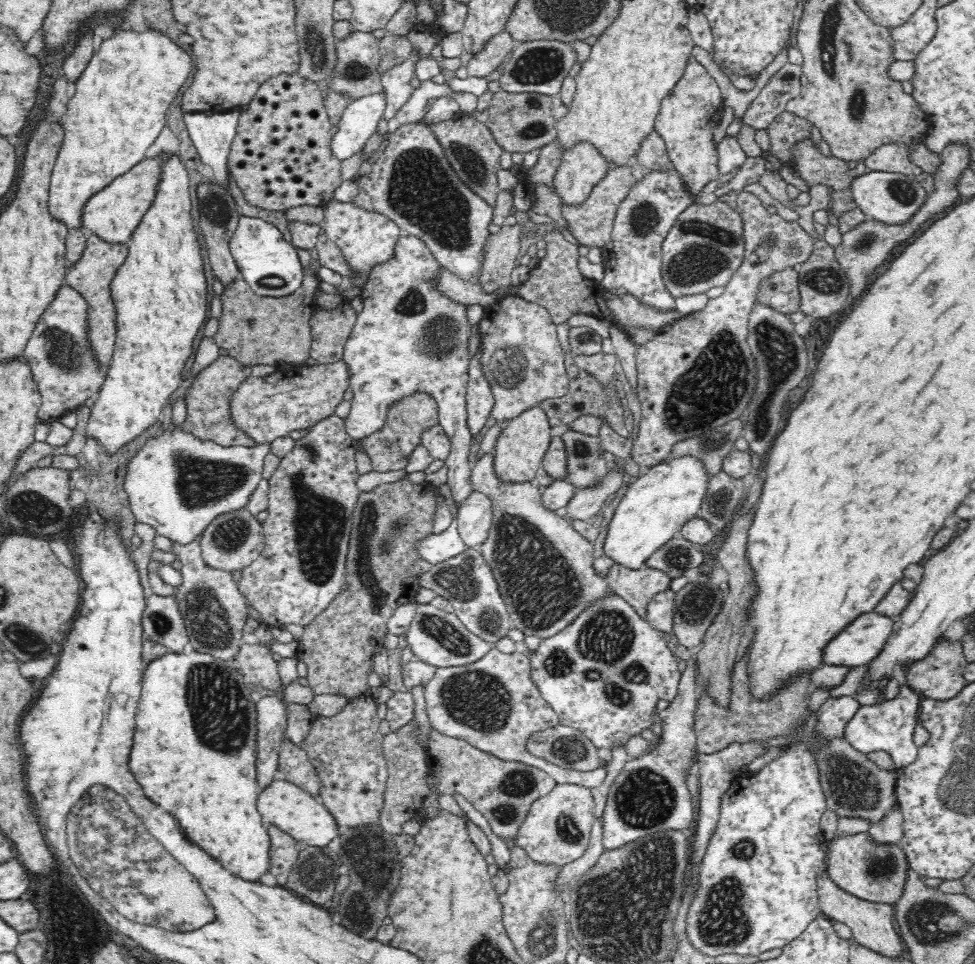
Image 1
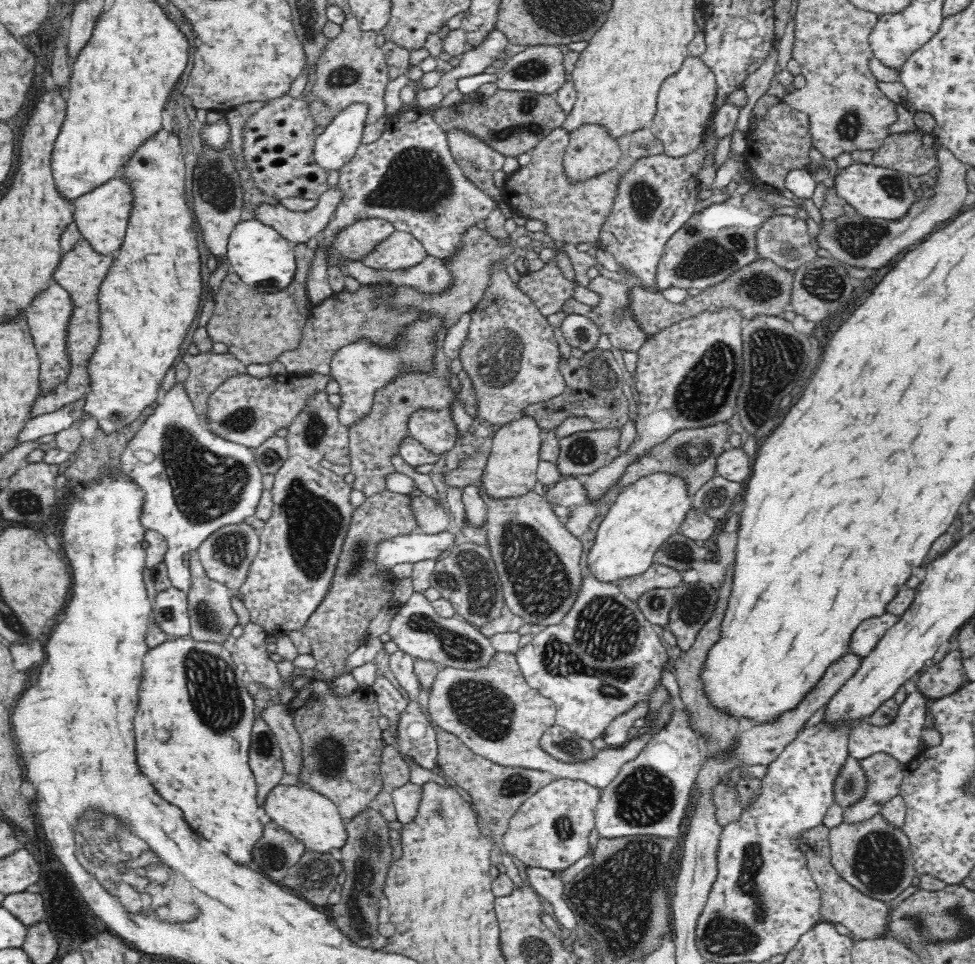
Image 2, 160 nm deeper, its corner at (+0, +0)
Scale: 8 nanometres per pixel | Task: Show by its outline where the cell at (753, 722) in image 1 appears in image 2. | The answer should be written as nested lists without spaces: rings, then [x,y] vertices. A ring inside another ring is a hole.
[[[848,754],[833,782],[834,803],[848,809],[864,801],[868,795],[868,775],[860,760]]]

